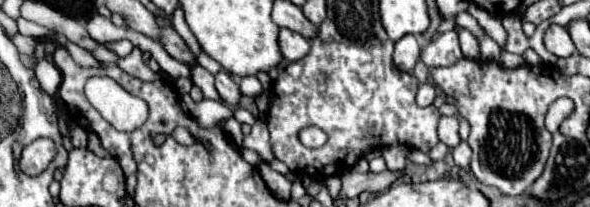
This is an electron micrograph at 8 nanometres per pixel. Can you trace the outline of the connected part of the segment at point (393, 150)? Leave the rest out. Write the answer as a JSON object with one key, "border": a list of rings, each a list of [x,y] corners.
{"border":[[[391,145],[383,149],[383,157],[387,161],[389,171],[403,171],[407,163],[407,149],[403,145]]]}

